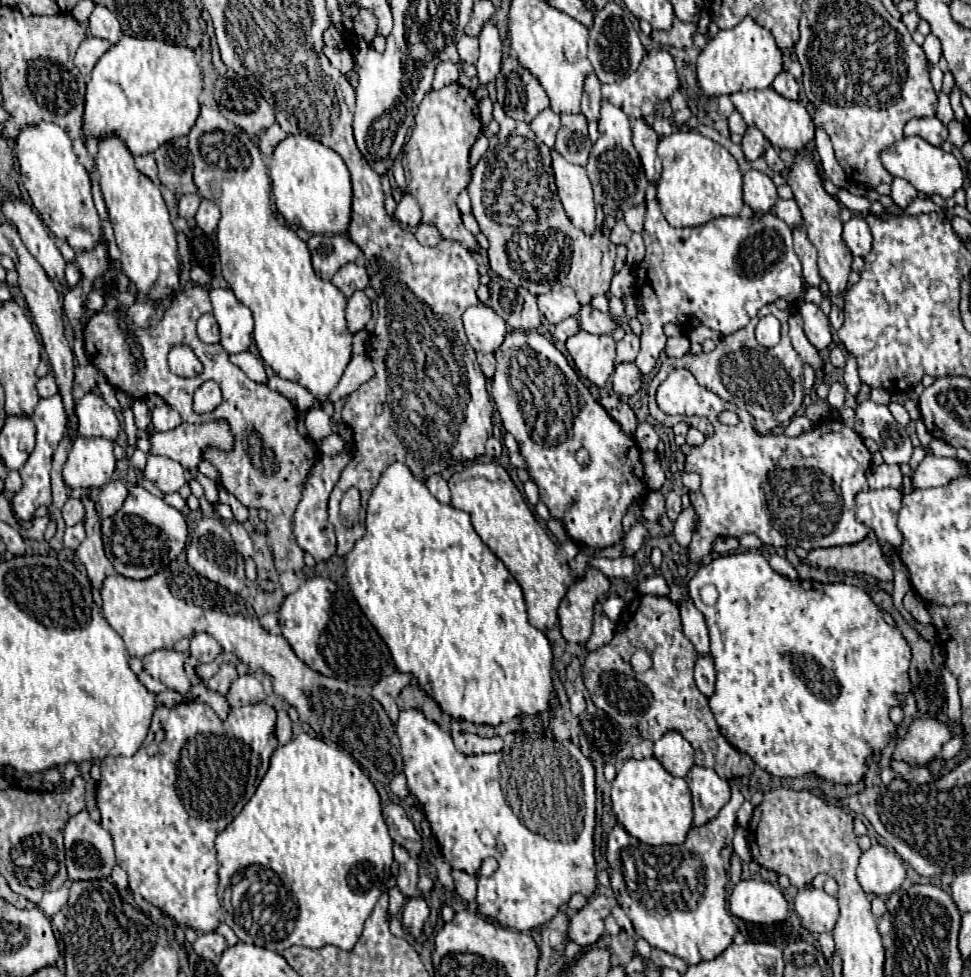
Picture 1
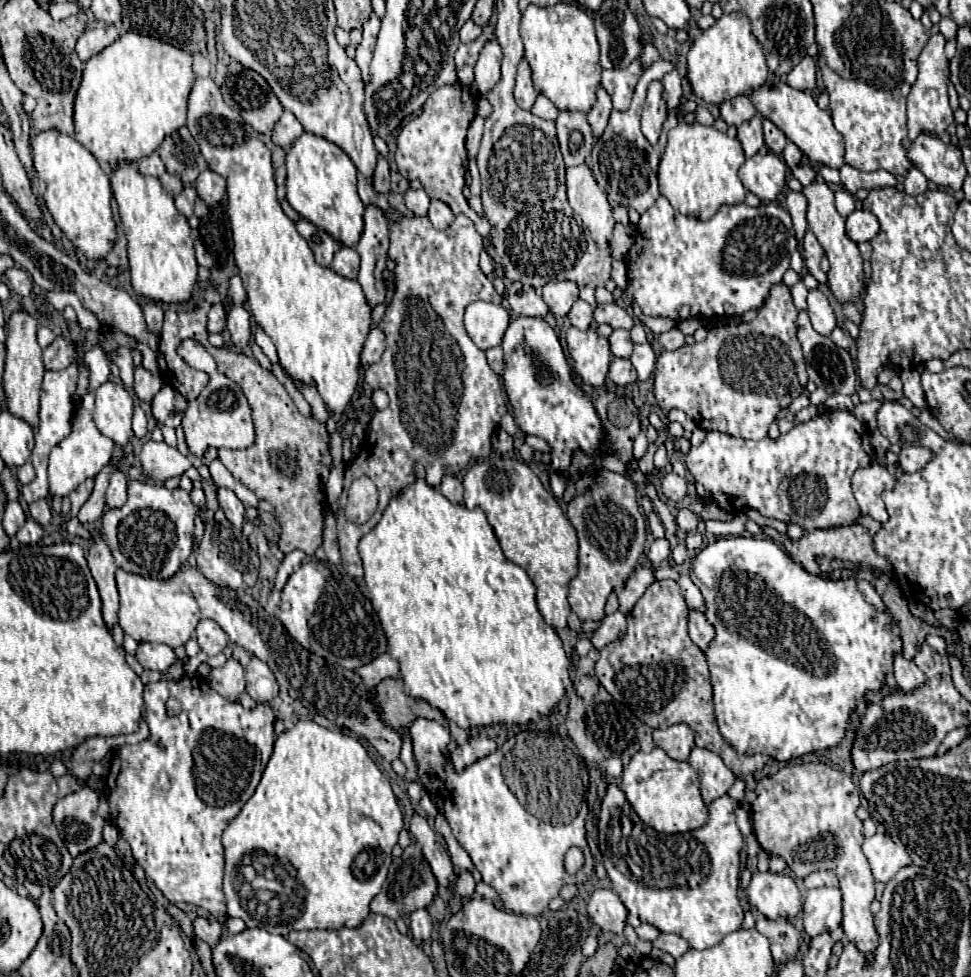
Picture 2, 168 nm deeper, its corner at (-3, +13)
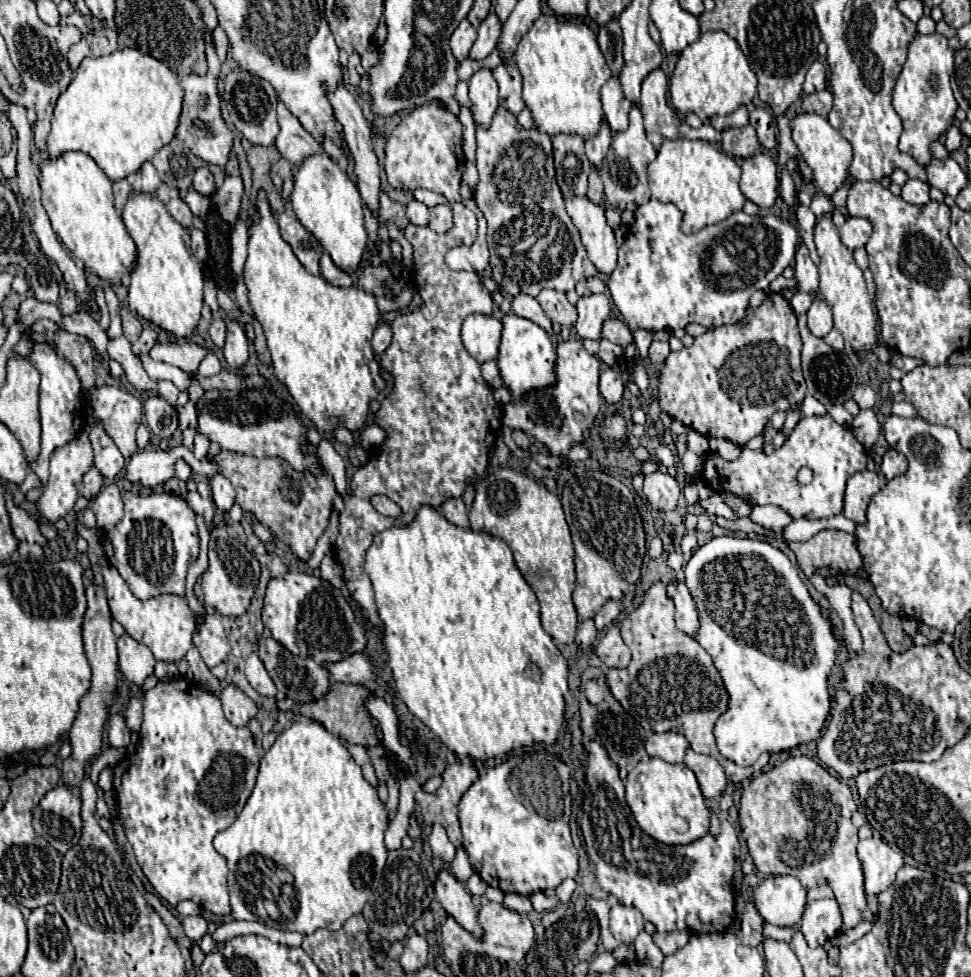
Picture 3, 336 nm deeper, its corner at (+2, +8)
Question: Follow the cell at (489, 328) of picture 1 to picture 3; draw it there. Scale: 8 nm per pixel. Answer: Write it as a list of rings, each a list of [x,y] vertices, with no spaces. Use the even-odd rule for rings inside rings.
[[[472,314],[466,318],[462,326],[462,342],[470,356],[474,356],[480,364],[486,360],[498,358],[498,344],[500,344],[502,322],[494,316],[480,316]]]

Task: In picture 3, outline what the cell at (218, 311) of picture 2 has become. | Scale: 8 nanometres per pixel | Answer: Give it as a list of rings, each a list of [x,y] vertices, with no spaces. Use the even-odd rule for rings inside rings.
[[[216,318],[216,320],[212,322],[212,326],[210,326],[210,338],[212,338],[212,342],[214,342],[218,348],[224,346],[224,340],[226,340],[226,322],[224,322],[222,318]]]

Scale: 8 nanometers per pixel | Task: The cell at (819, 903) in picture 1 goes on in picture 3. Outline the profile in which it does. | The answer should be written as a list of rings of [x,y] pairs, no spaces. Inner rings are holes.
[[[834,898],[814,900],[806,904],[806,912],[802,918],[802,934],[810,948],[824,946],[826,940],[836,936],[840,926],[842,926],[842,914]]]

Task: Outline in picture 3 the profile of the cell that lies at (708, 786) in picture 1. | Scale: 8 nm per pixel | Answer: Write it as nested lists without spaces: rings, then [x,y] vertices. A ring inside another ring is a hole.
[[[688,748],[684,764],[696,774],[704,798],[714,800],[724,792],[726,774],[724,774],[724,768],[718,764],[716,758],[706,756],[706,754],[698,754],[692,748]]]

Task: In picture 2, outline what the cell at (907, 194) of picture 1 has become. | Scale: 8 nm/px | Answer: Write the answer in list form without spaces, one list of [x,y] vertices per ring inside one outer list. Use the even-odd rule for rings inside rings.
[[[911,167],[905,177],[905,193],[907,195],[921,195],[925,189],[927,189],[927,177],[919,169]]]

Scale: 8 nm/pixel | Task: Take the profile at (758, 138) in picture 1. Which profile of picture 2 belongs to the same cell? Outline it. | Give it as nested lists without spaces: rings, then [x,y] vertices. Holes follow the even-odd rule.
[[[755,115],[753,119],[739,125],[737,139],[743,145],[745,157],[753,157],[763,147],[763,129],[761,129],[761,125],[763,125],[763,119],[759,115]]]

